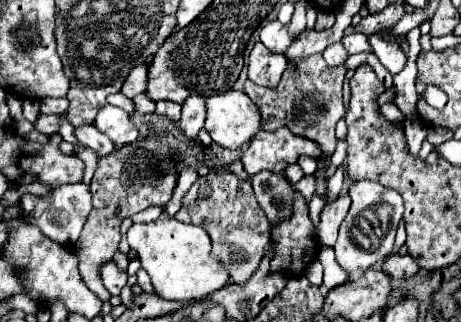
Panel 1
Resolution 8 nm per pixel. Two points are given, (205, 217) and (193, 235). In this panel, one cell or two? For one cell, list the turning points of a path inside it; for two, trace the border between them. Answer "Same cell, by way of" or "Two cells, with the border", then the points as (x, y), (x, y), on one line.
Two cells, with the border (175, 218), (178, 221), (199, 225), (205, 229), (205, 232), (212, 240), (212, 255), (226, 266), (227, 272), (230, 274), (230, 283)

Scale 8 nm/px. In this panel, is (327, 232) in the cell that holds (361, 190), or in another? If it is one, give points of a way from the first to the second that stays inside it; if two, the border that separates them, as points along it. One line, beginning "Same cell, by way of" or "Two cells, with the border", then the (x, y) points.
Two cells, with the border (333, 247), (337, 241), (341, 224), (344, 222), (351, 207), (351, 197), (347, 194)

